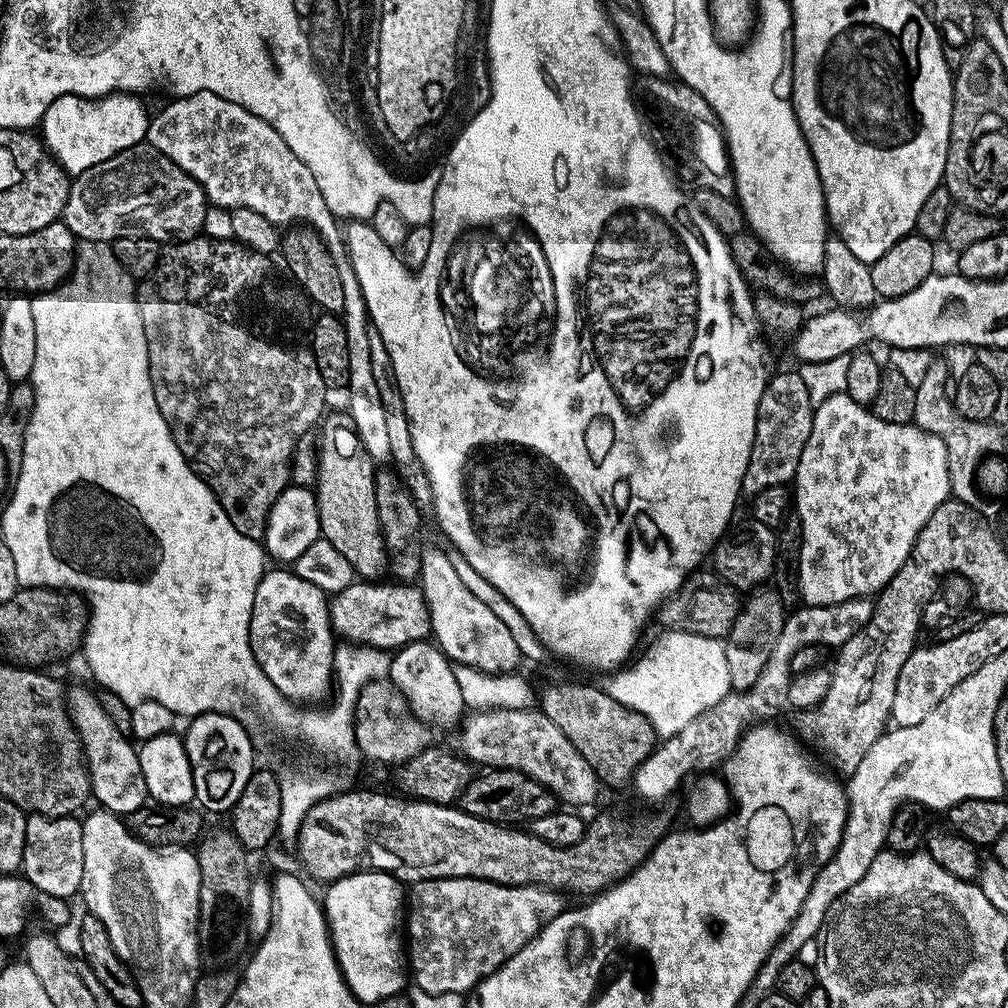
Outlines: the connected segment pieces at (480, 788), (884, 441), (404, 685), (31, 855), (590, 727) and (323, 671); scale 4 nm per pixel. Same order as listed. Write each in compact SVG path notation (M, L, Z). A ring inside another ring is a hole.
M492 768L481 772L484 772L481 776L480 773L473 775L472 781L460 794L458 806L466 814L497 822L531 822L557 811L558 801L551 790L530 778L520 768Z
M839 392L826 402L815 405L812 413L812 429L810 438L806 438L806 446L802 450L802 458L798 458L798 470L794 481L794 511L801 519L802 526L802 548L800 569L797 578L800 583L800 596L805 605L810 607L834 606L835 603L846 602L847 599L858 599L860 597L875 597L881 588L885 588L898 574L902 562L910 554L922 526L930 522L930 514L942 506L942 502L950 499L952 487L950 486L950 470L948 469L948 458L946 456L946 442L926 430L917 428L915 423L895 424L894 422L882 422L865 405L854 402L847 392Z
M416 641L399 648L392 656L388 678L408 701L413 715L428 724L450 724L461 719L466 705L454 676L453 663L431 641Z
M29 815L22 876L37 893L61 898L72 898L79 893L82 882L82 823L76 819L75 815Z
M548 684L538 692L538 708L570 738L570 742L590 762L601 785L620 788L631 781L636 768L658 745L654 726L642 714L614 702L603 687L592 684Z
M283 567L265 571L258 582L258 590L254 594L254 610L250 614L250 646L254 650L254 658L258 666L274 682L281 697L289 702L320 702L330 692L330 625L328 622L329 597L314 582L306 582L306 578L297 576L295 571L283 572Z

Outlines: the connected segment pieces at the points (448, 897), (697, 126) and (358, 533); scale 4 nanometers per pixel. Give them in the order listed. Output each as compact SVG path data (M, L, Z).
M450 878L449 880L427 880L411 885L406 896L406 956L410 961L410 980L416 983L415 987L422 992L430 994L467 994L476 987L480 981L484 980L494 970L498 970L526 942L530 942L537 934L548 925L551 920L558 918L560 912L565 911L565 897L557 889L541 888L539 884L495 884L489 880L475 880L474 878Z
M641 75L639 79L637 84L635 81L631 85L632 100L640 121L644 123L645 134L668 165L673 177L689 189L709 188L720 196L735 197L736 178L732 175L724 130L706 98L672 78Z
M347 415L327 417L324 433L319 433L320 457L318 478L314 485L318 502L320 535L350 562L353 573L372 582L385 574L389 567L388 548L380 532L377 503L375 502L375 476L377 465L364 449L356 429L349 426Z

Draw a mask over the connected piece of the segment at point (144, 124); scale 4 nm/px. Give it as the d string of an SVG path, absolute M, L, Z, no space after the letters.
M112 92L96 99L59 96L50 102L44 111L44 119L38 125L45 148L69 177L75 178L90 170L90 166L106 162L106 158L114 158L114 154L122 154L122 150L145 143L150 112L144 109L139 98L139 95L127 92Z

